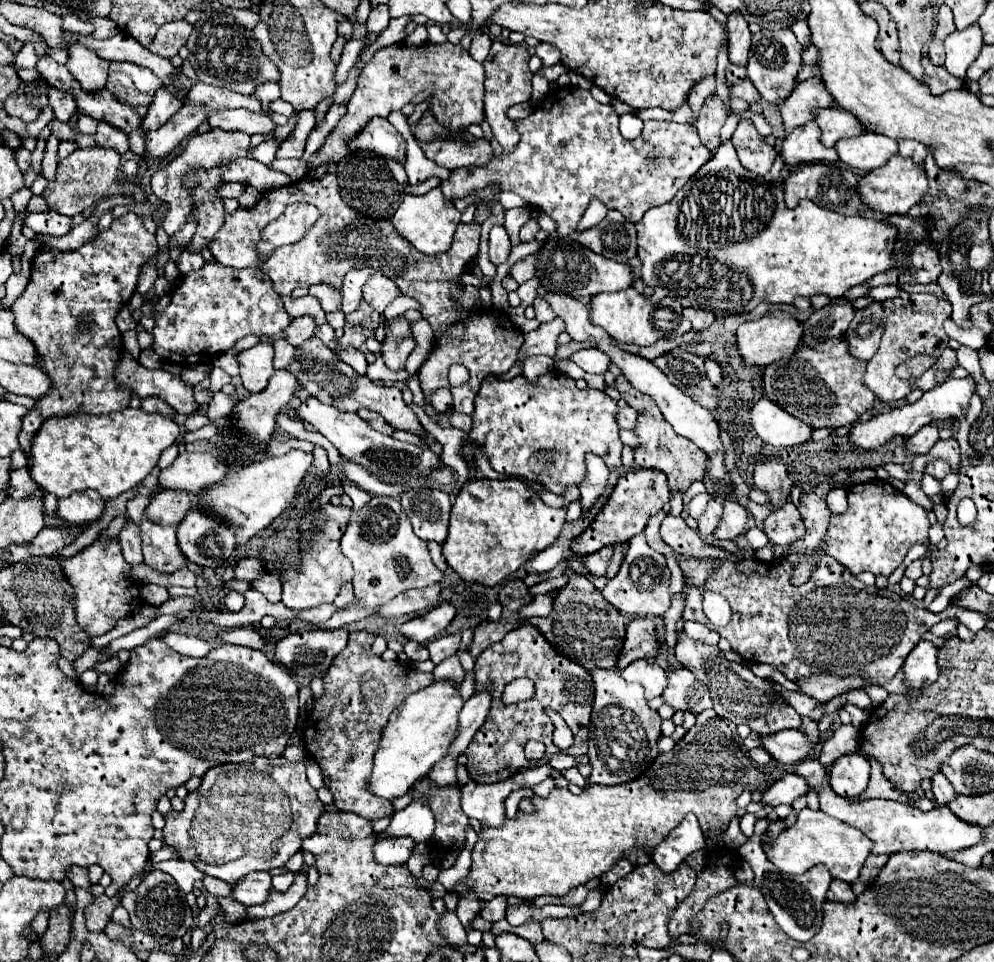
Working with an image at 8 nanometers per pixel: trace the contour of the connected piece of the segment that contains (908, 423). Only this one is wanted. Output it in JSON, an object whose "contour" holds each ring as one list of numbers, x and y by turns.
{"contour":[[948,377,946,383,940,383,936,385,934,389,926,391,916,403,912,405,904,405,902,409,894,409,894,411,886,411,886,413,880,413,872,419,868,419,866,423,858,423,848,439,852,445,858,445,862,449,874,449,874,447,880,447,884,443,888,443,894,435,904,435,904,437,910,437,914,435,918,429,922,429,924,425,932,423,932,421,946,421,950,417,958,419,962,415,968,413,968,403,970,403,970,397,972,393,976,393,976,383,972,377,966,377,966,379,954,379,954,377]]}

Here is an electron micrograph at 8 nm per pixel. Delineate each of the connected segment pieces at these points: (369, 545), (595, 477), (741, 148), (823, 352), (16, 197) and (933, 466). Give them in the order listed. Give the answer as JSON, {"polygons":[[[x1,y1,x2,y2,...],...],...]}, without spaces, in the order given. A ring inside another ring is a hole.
{"polygons":[[[372,497,362,509,352,511,340,549,354,565,354,601,348,607,338,609,326,623,316,625,320,629,340,629,364,617,376,615,378,609,398,593,428,587,444,577,430,559,428,543,414,535,400,501,392,497]],[[588,453,584,457,584,461,586,461,586,475,584,475,584,479,580,481,578,487,580,487,580,495,582,495,582,499,580,499,582,509,588,511,606,487,608,467,604,465,602,457,598,457,594,453]],[[740,119,736,133,732,135,732,145,736,147,742,167,748,167,748,171,756,175,766,175,778,155,776,149,760,137,748,119]],[[842,337,822,341,814,347,800,345,792,357,780,359,766,367,764,395,774,403,780,403,780,407,788,413,804,419,804,423,812,423,816,429,842,427,866,413,876,399,872,391,860,383,864,371,866,363,860,363,848,355,848,345,844,345]],[[18,189,18,191,12,195,12,203,14,203,16,213,20,213,20,211,24,211,24,209,26,209,26,205,28,205,30,197,32,197,30,189]],[[932,461,932,463,926,467,926,473,932,475,934,479,942,481,942,479,950,473,950,467,948,467,948,463,944,463,944,461]]]}

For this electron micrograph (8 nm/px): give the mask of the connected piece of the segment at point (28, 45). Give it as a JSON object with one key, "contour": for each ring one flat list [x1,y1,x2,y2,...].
{"contour":[[24,41,24,47,16,55,14,63,16,67,26,67,26,69,34,69,36,67,36,52,34,49,34,43,32,41]]}

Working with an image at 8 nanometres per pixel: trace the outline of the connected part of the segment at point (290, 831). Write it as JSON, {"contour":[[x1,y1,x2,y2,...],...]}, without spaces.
{"contour":[[254,757,252,763,226,763,212,767,202,777,202,785,196,791,188,793,184,811,170,811,166,815,166,827,162,829,162,833,164,843,176,847,182,853,184,861,192,861,202,873,218,877,232,885,252,871,272,871,276,867,282,867,296,851,300,851,302,841,316,831,316,819,322,813,324,803,318,799,316,789,310,787,302,761,290,763,284,757]]}

